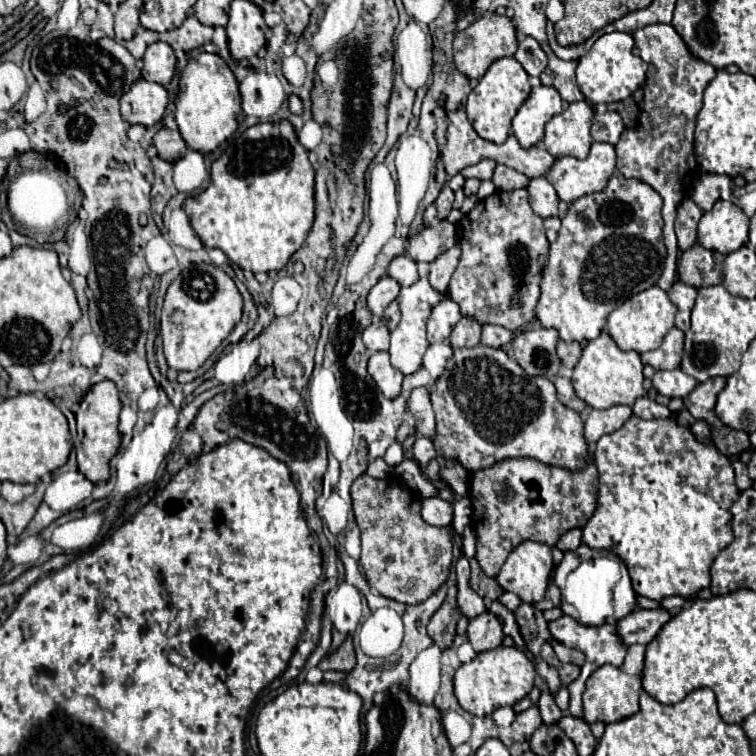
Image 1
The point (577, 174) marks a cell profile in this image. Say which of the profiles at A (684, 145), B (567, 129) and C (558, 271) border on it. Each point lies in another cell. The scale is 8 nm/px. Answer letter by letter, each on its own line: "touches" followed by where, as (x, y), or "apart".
A: touches (616, 158)
B: touches (577, 157)
C: touches (594, 192)

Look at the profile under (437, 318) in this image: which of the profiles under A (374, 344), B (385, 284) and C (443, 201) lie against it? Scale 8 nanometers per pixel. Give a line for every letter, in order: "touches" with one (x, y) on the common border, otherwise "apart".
A: apart
B: apart
C: apart

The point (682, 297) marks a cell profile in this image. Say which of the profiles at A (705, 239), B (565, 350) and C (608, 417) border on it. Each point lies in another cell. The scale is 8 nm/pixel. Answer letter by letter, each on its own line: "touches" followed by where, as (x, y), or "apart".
A: apart
B: apart
C: apart

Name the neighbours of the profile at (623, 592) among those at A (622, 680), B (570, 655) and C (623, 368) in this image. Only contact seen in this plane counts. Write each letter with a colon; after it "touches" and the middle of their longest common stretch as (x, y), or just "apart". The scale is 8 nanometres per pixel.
A: apart
B: apart
C: apart

